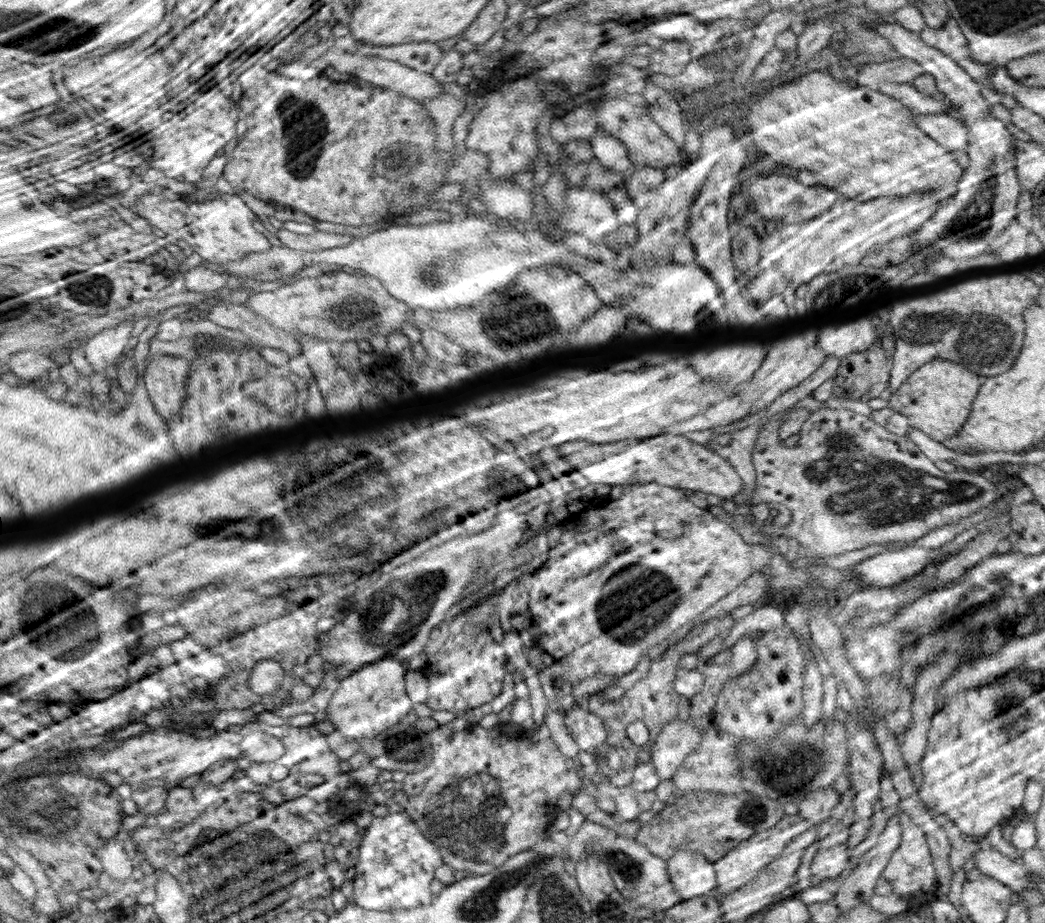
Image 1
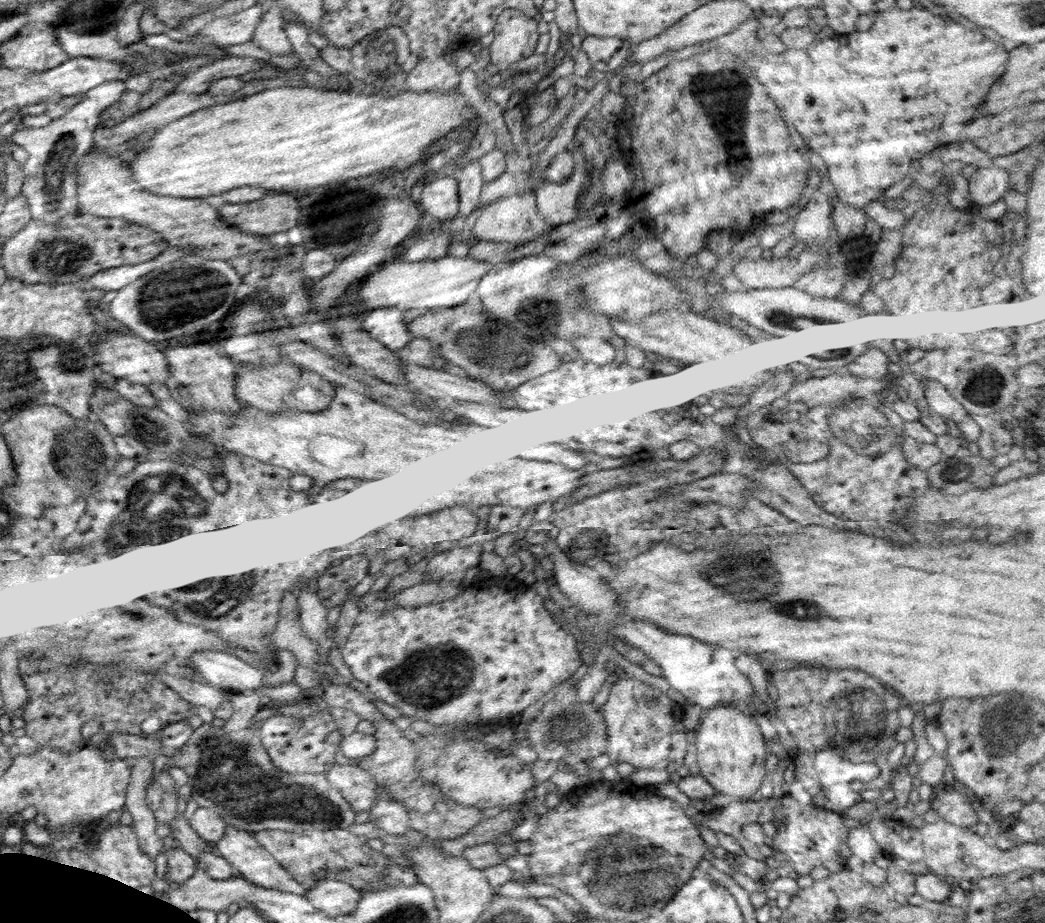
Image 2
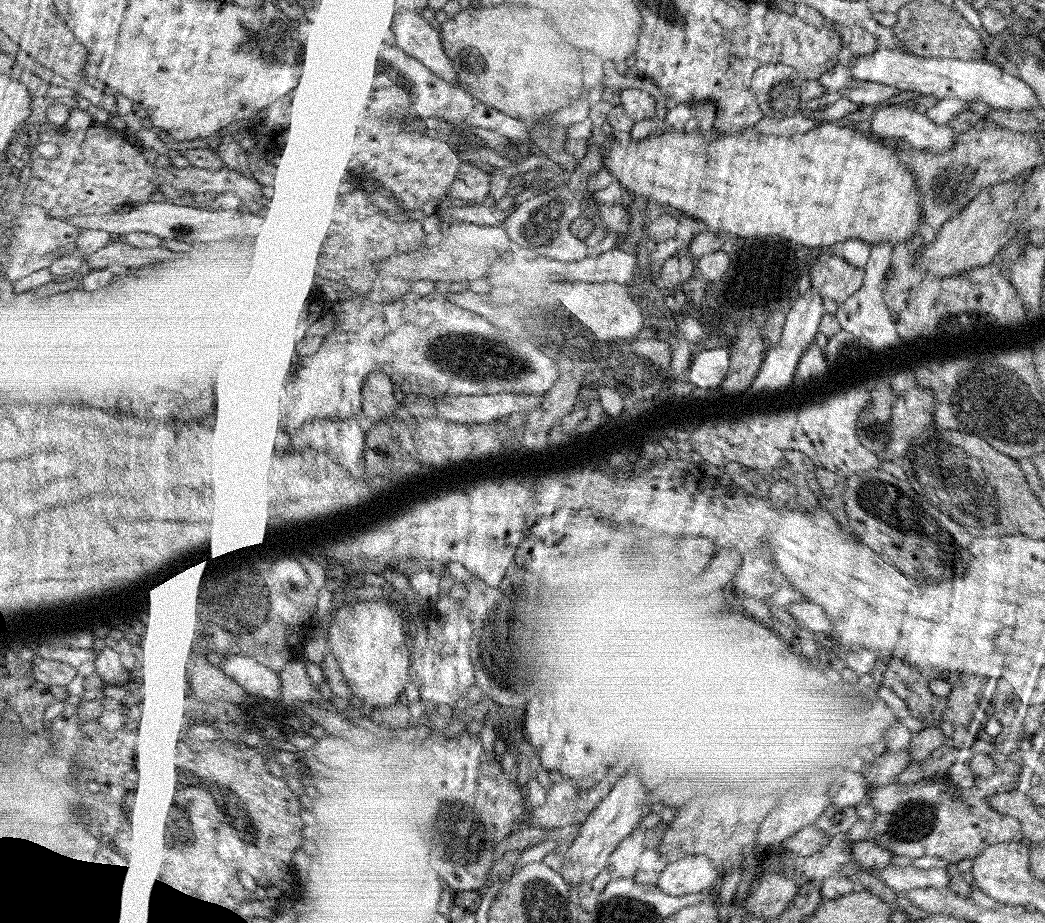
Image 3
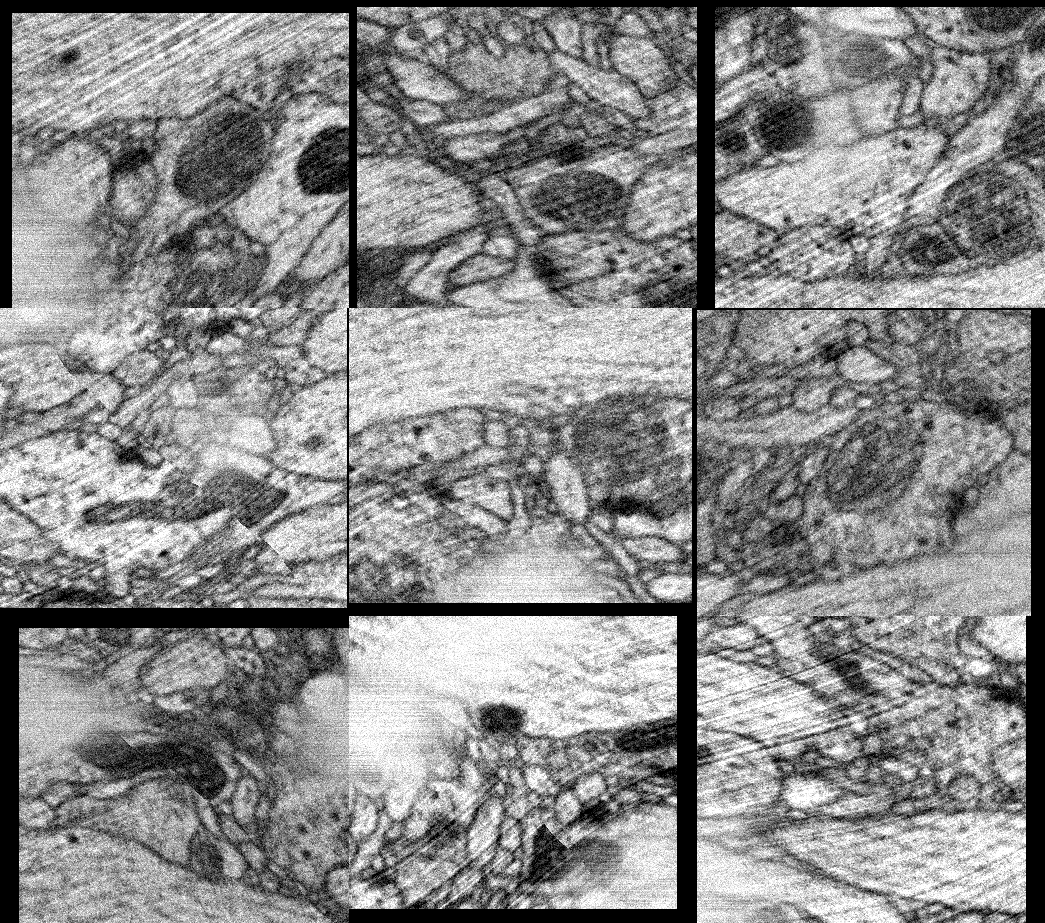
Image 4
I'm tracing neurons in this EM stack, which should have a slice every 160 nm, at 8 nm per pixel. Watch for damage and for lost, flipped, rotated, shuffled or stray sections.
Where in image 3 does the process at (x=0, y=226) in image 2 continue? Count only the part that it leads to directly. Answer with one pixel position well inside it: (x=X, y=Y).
(x=1026, y=273)

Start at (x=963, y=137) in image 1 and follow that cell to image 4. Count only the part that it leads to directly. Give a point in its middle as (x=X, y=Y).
(x=476, y=148)

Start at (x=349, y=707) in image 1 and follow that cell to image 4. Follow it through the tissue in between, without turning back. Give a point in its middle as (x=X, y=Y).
(x=76, y=183)

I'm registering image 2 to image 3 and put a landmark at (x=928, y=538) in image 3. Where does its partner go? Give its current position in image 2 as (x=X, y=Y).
(x=130, y=519)

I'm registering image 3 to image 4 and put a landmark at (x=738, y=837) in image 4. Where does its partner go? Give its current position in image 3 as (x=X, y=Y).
(x=530, y=143)

